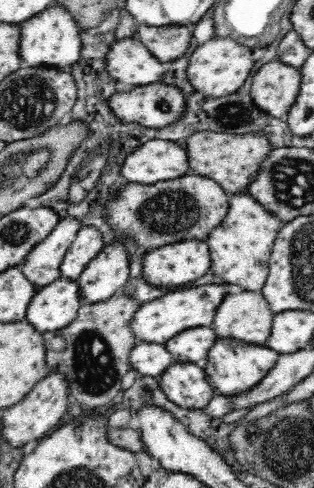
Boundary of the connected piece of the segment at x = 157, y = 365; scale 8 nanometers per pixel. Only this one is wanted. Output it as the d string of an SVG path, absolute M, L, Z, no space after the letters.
M139 342L133 347L131 355L131 369L138 375L159 377L173 361L173 354L169 352L165 342Z

